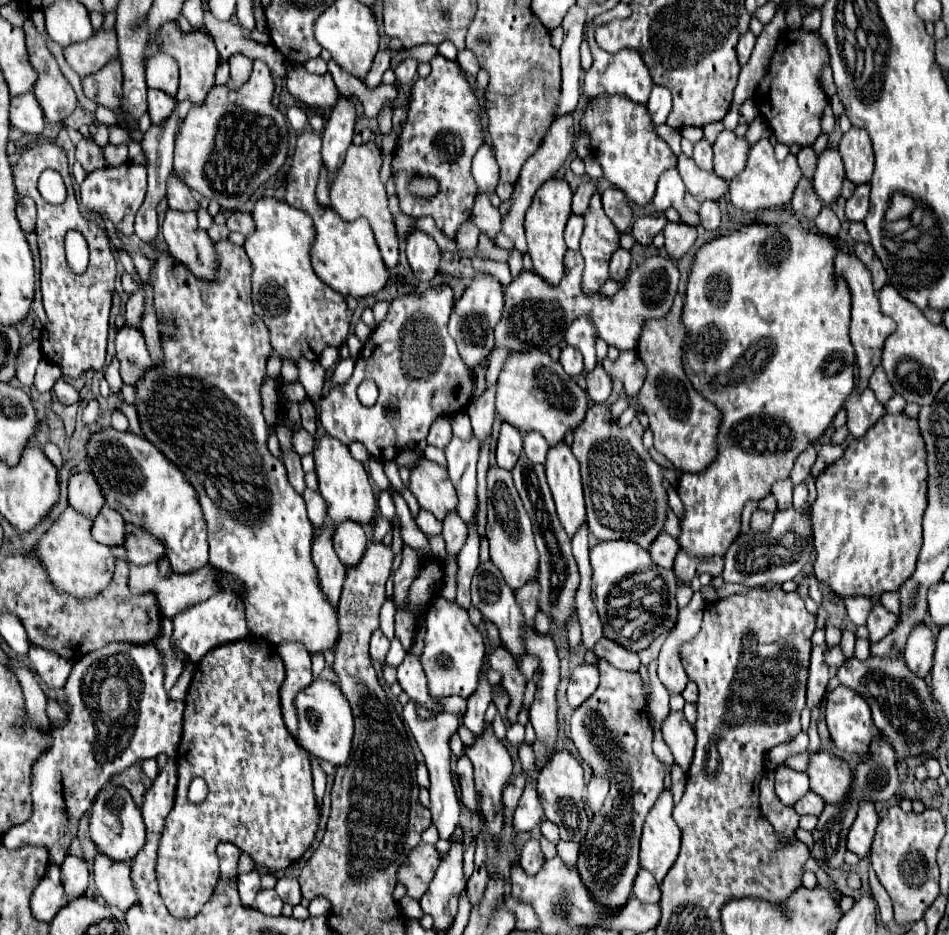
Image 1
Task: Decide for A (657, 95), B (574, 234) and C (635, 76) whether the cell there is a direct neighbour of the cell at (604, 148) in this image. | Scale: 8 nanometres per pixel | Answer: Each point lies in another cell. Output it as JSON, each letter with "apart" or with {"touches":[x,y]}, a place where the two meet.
{"A":{"touches":[649,115]},"B":"apart","C":{"touches":[621,95]}}

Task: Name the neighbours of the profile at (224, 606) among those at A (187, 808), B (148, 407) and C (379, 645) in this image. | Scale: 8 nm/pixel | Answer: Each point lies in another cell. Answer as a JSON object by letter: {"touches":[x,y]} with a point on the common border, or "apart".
{"A":{"touches":[222,643]},"B":{"touches":[244,613]},"C":"apart"}

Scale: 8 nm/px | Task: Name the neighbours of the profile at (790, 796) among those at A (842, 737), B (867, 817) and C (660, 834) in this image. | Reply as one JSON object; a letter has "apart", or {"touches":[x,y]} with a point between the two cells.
{"A":"apart","B":"apart","C":"apart"}

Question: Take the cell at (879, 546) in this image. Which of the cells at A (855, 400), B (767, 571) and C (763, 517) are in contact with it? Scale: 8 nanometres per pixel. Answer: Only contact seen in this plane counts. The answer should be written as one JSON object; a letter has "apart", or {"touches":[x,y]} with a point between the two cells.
{"A":{"touches":[869,428]},"B":{"touches":[811,531]},"C":"apart"}

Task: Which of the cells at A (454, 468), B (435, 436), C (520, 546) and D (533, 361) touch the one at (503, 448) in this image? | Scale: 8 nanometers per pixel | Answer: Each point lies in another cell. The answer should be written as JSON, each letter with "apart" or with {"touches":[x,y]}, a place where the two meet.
{"A":"apart","B":"apart","C":{"touches":[503,468]},"D":{"touches":[513,427]}}

